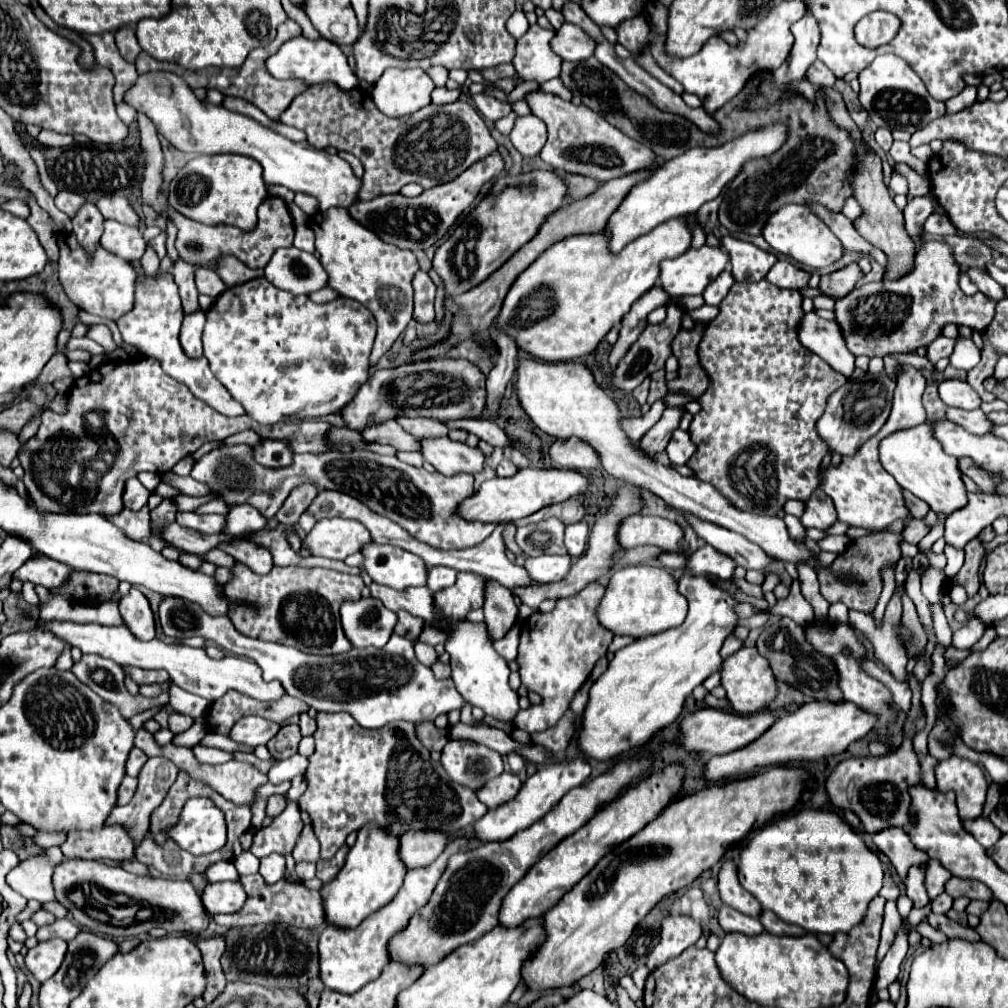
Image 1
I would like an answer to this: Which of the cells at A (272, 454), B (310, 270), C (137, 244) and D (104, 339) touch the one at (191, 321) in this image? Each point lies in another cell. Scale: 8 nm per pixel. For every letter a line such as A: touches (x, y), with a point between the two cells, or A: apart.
A: apart
B: apart
C: apart
D: apart

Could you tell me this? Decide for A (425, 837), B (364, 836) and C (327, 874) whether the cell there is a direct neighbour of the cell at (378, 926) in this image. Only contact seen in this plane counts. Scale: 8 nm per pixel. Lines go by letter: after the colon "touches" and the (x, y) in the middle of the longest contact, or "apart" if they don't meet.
A: touches (433, 860)
B: touches (373, 912)
C: apart

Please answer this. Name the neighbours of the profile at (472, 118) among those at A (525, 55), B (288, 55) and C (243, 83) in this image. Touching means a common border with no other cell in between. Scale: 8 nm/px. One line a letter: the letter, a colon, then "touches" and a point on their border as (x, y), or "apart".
A: apart
B: touches (335, 85)
C: touches (292, 101)

